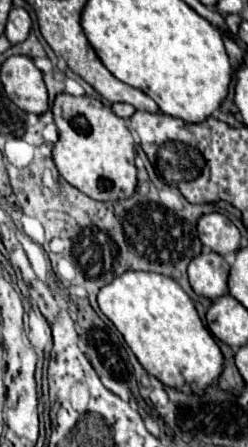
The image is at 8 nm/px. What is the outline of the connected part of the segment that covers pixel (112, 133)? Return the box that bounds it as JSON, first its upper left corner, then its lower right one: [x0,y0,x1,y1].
[52,93,136,201]

